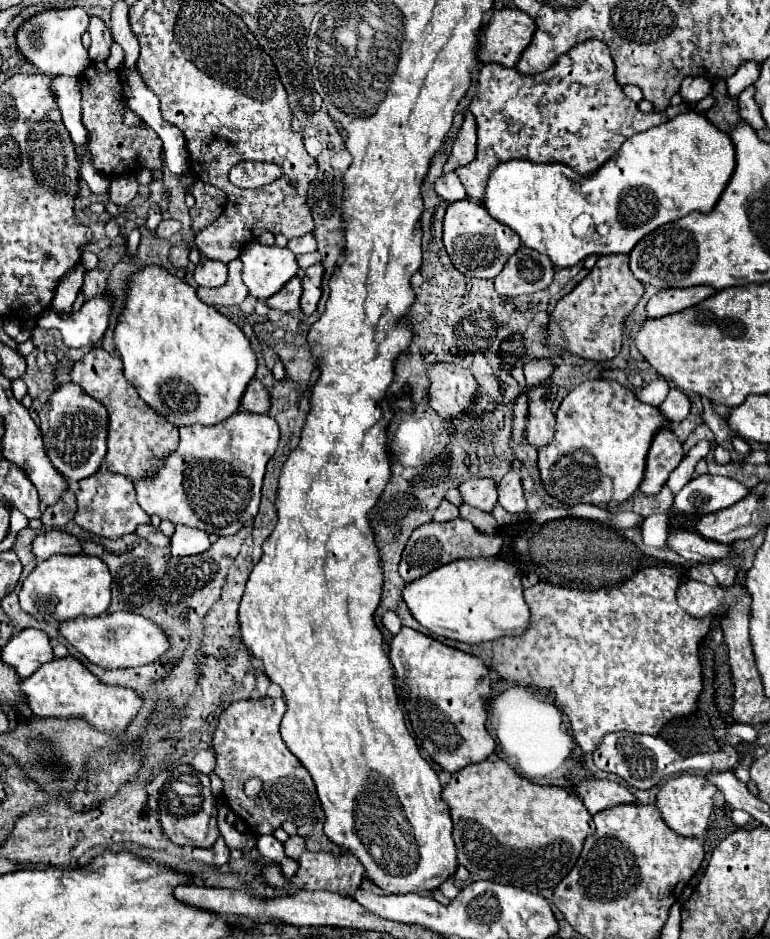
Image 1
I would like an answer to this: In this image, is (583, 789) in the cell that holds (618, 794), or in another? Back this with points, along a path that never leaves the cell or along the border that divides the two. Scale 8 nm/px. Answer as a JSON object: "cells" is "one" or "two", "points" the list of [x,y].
{"cells":"one","points":[[584,787]]}

